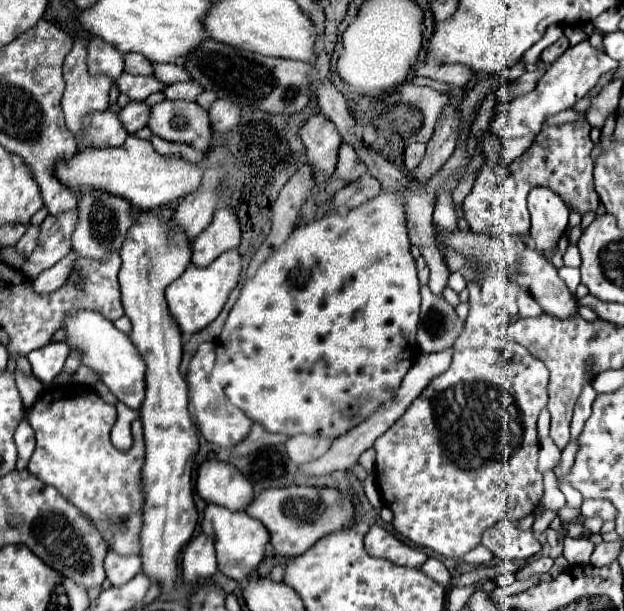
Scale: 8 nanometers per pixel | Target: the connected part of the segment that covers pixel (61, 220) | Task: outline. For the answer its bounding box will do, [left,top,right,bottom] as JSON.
[21,209,77,279]

